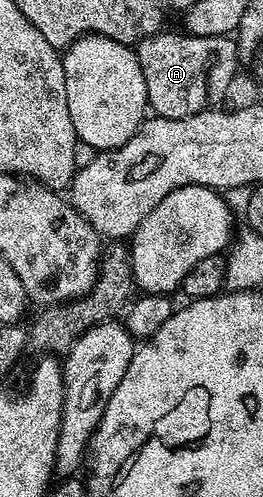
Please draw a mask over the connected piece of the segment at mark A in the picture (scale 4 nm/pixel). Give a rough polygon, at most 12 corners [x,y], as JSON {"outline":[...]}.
{"outline":[[162,30],[135,46],[149,108],[220,105],[237,41]]}

